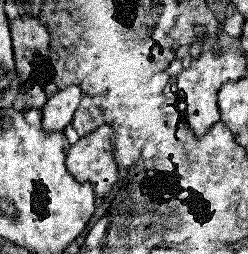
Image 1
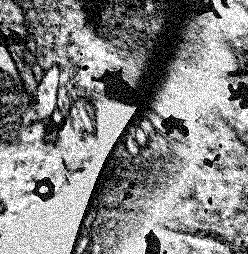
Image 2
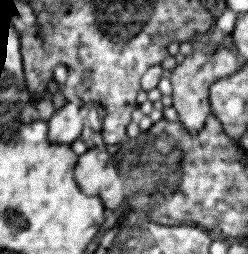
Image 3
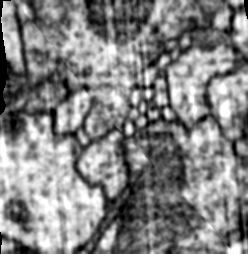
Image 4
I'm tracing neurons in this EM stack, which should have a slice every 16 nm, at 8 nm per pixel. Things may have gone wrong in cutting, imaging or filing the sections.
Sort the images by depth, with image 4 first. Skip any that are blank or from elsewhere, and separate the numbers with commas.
4, 1, 2, 3

